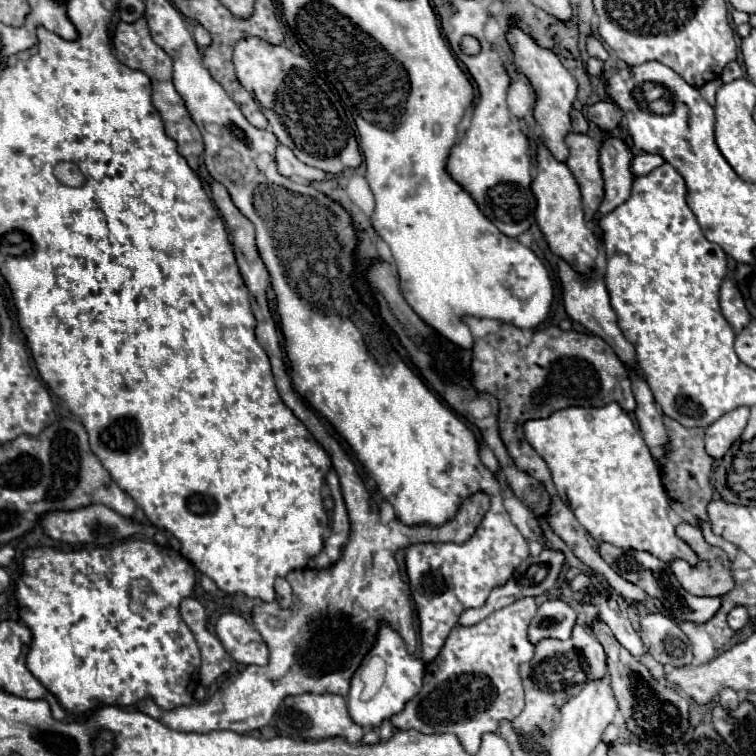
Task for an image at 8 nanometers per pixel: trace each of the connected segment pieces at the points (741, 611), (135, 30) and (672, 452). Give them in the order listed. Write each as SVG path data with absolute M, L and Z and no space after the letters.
M735 606L731 612L729 612L729 626L733 628L733 630L741 630L745 624L747 624L747 620L749 620L749 616L747 616L747 608L745 606Z
M145 16L135 22L119 22L113 34L117 58L143 74L173 74L173 60L149 34Z
M665 416L665 426L669 430L671 446L667 454L667 466L663 472L663 486L667 490L671 508L683 516L689 524L697 524L699 520L707 520L707 504L713 496L713 486L709 482L709 474L713 468L713 458L705 452L703 446L703 428L685 428L679 422Z

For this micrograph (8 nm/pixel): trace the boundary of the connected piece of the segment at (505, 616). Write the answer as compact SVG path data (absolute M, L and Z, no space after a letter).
M521 598L511 606L495 610L475 626L455 626L445 640L443 650L425 668L421 692L407 702L407 706L391 716L397 730L419 730L423 734L455 734L467 754L479 752L479 742L487 732L499 732L501 720L513 720L523 710L523 680L519 678L519 666L533 658L535 646L527 640L527 626L533 620L537 604L533 598Z

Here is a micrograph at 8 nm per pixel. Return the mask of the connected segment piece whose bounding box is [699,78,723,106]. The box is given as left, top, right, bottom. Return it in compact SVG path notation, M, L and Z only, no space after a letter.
M715 78L715 80L707 82L707 84L703 84L699 90L701 90L701 96L713 106L713 104L715 104L715 94L717 94L717 90L719 90L721 86L723 86L721 78Z

